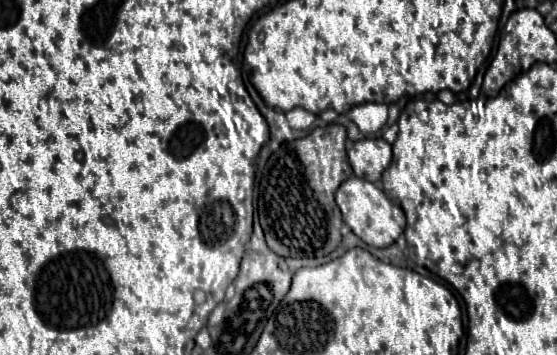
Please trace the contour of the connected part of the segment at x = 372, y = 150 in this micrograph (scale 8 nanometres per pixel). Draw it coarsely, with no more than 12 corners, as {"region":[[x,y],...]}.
{"region":[[384,138],[348,150],[358,178],[378,182],[392,160]]}

